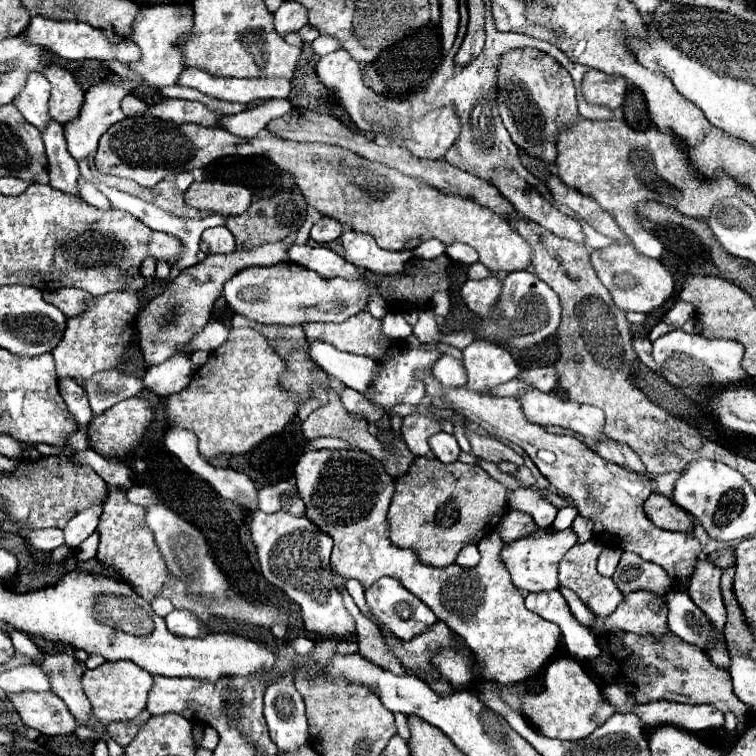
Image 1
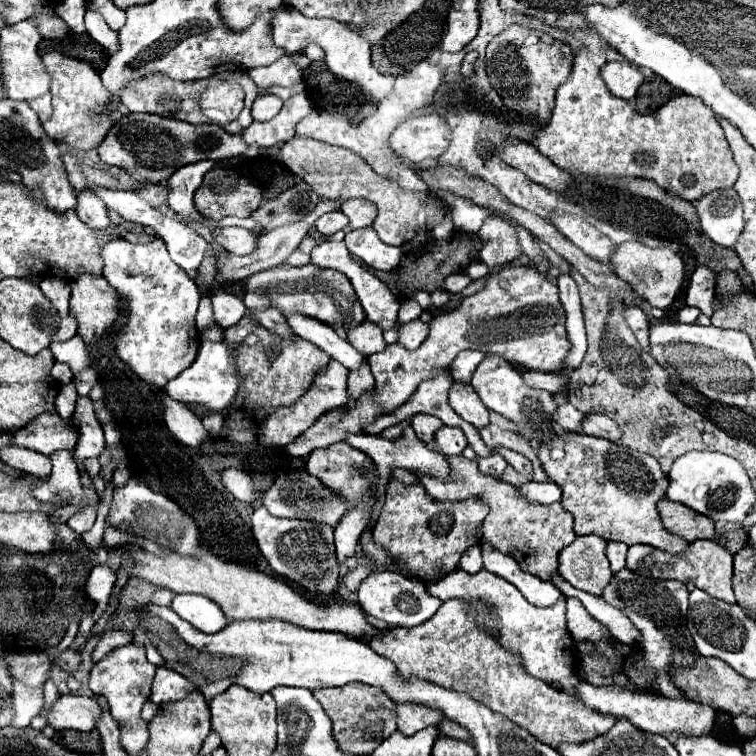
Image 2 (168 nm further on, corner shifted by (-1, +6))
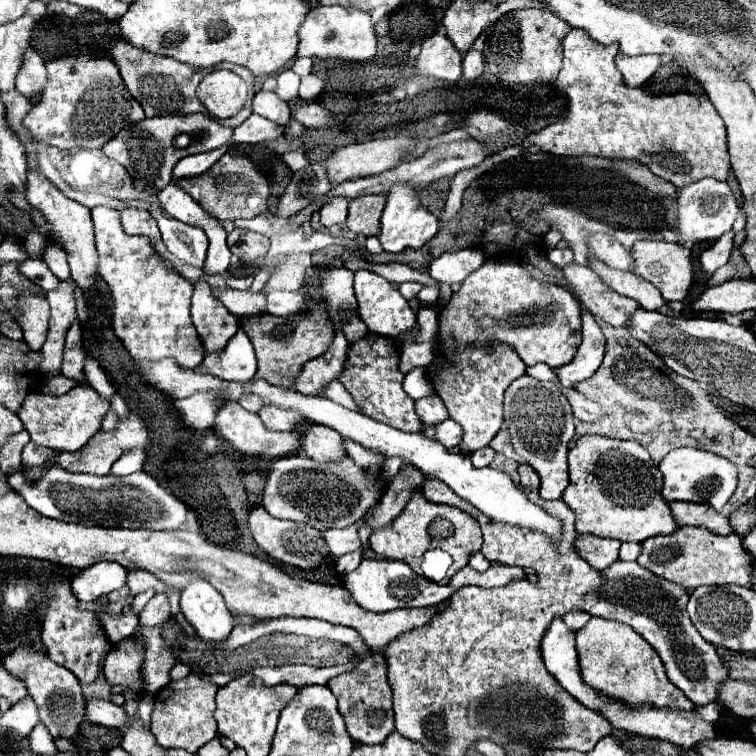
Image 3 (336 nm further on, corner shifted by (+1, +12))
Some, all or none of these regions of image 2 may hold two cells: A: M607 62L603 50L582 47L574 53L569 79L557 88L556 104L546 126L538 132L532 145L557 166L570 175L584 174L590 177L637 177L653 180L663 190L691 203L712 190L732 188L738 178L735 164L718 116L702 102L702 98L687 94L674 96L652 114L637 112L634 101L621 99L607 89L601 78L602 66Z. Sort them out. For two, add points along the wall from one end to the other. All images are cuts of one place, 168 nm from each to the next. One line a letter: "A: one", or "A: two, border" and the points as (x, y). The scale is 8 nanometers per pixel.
A: one

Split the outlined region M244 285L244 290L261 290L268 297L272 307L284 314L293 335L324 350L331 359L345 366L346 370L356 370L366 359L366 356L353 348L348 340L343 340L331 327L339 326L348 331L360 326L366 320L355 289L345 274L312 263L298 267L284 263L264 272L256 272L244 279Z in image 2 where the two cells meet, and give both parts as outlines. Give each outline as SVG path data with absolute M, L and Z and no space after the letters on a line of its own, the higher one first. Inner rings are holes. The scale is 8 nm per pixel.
M284 263L264 272L256 272L244 279L244 285L246 291L261 290L272 307L284 315L305 314L327 325L339 326L345 331L360 326L366 320L349 278L332 268L322 268L312 263L298 267Z
M298 313L284 315L284 318L293 335L324 350L331 359L345 366L346 370L356 370L366 359L348 340L343 340L330 325L317 318Z

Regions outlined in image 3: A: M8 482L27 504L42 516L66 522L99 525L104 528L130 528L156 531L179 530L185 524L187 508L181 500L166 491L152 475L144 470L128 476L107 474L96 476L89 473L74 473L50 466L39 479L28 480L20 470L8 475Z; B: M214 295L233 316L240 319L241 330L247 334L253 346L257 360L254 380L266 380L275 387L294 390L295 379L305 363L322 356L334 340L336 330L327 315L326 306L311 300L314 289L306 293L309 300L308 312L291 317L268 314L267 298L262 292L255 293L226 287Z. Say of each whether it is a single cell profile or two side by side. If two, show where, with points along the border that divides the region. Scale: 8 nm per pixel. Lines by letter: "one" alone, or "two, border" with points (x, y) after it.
A: one
B: two, border (267, 313), (253, 315), (239, 318)

